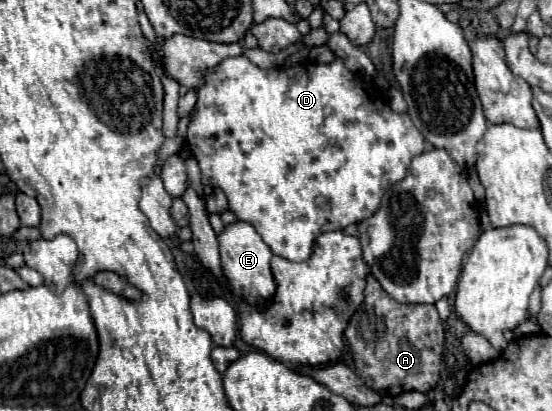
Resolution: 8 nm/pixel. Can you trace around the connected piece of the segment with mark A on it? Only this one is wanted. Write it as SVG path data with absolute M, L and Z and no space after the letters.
M369 273L365 301L353 313L345 337L353 351L355 369L367 387L377 393L421 391L429 393L443 369L445 331L435 305L405 305L389 297L379 281Z

